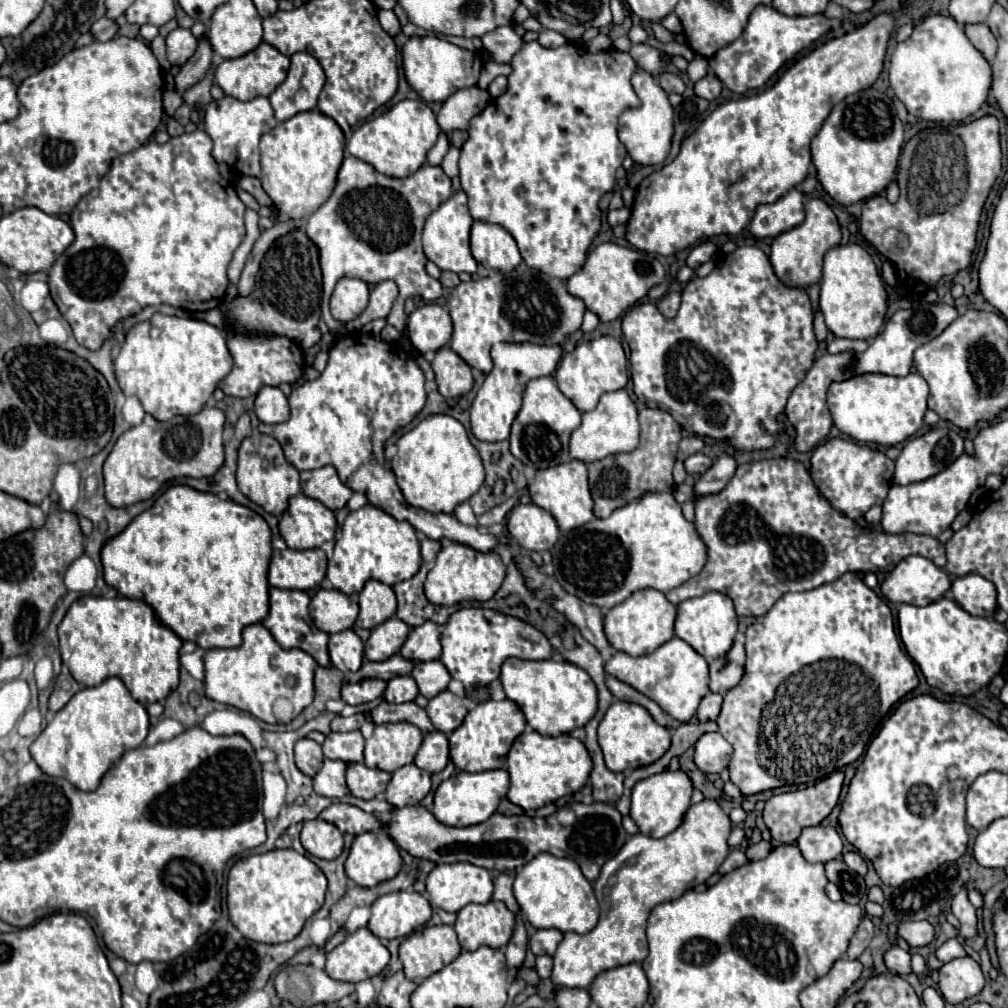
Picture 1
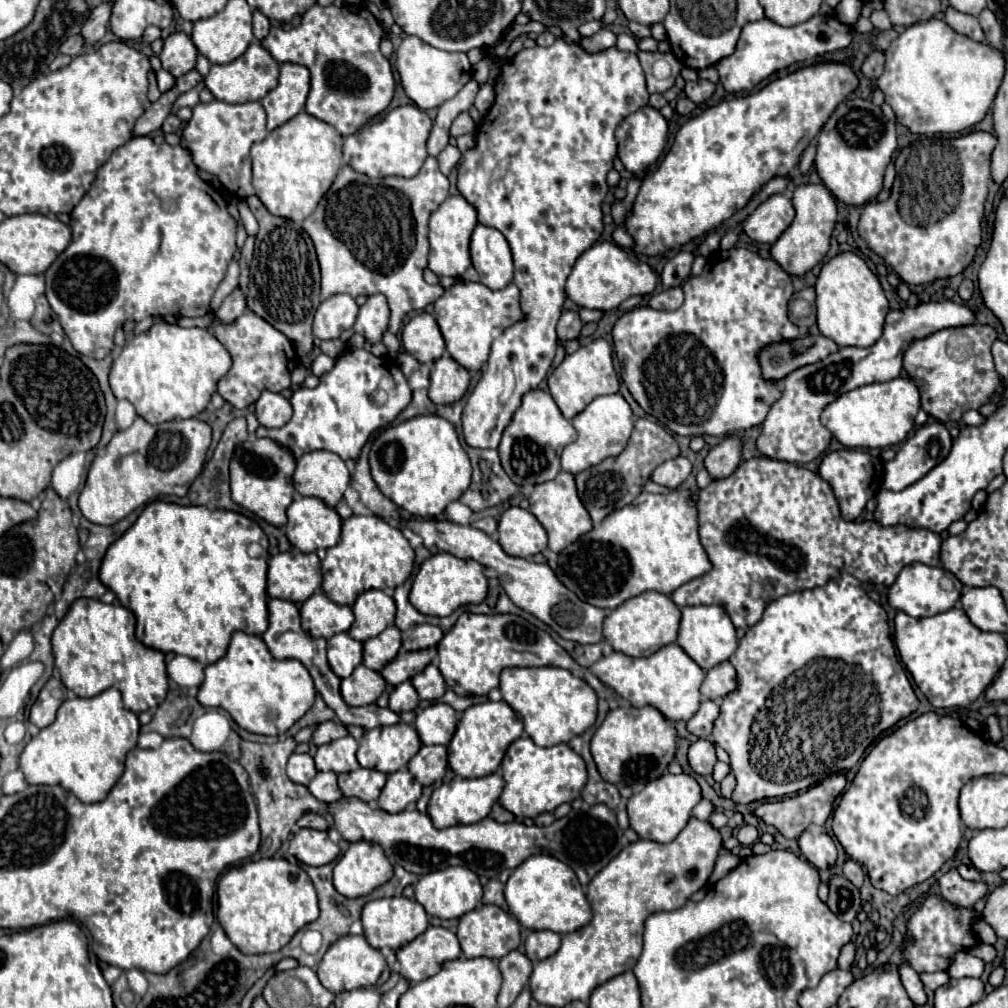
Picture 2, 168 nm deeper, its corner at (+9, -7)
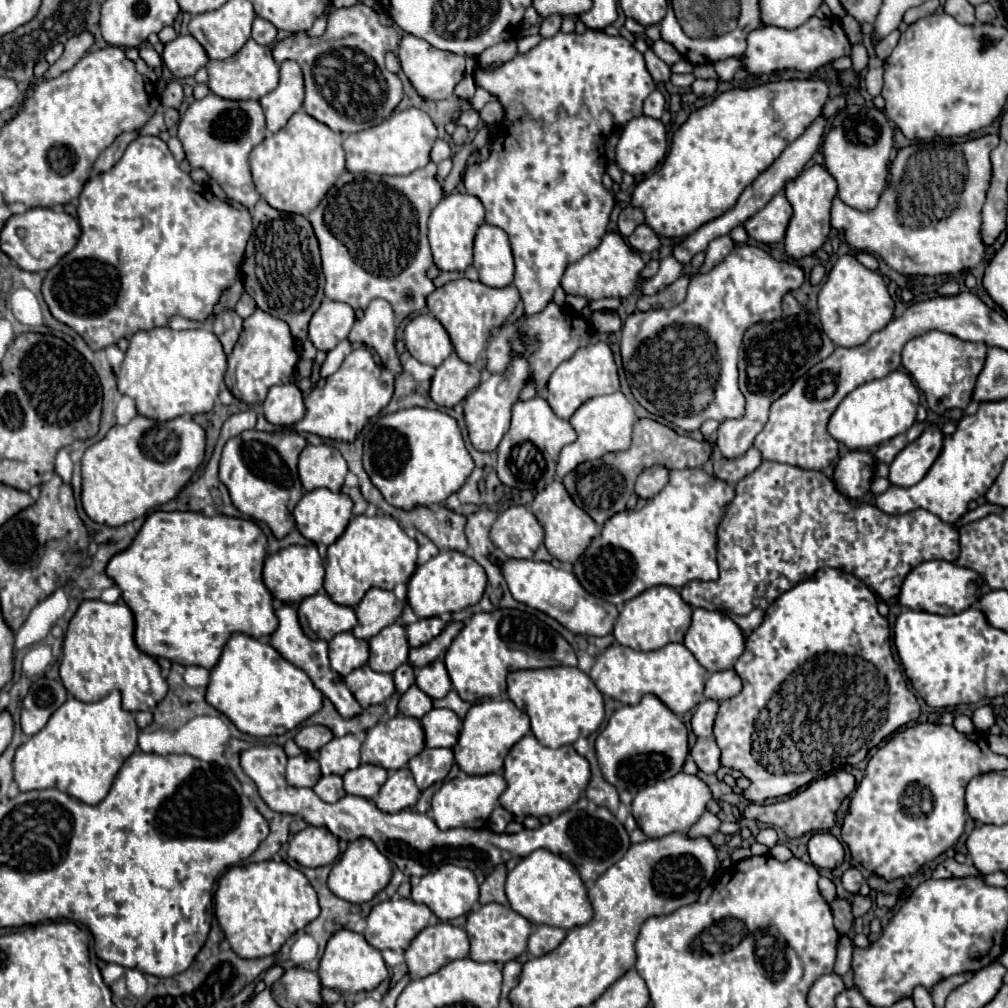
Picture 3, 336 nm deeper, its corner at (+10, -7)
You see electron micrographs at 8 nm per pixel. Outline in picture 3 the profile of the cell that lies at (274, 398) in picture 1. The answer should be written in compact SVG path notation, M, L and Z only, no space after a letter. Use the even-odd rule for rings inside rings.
M294 382L272 386L264 404L262 404L264 418L274 426L292 426L302 420L306 408L302 392Z

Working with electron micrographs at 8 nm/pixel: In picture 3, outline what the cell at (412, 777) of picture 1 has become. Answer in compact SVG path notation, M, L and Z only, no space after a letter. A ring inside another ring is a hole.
M400 768L390 772L378 796L374 796L374 804L382 812L400 812L412 808L418 798L420 798L420 788L416 786L412 774L408 772L408 768Z

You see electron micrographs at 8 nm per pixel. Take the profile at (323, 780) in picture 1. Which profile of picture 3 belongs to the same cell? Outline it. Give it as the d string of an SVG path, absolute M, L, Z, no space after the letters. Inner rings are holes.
M336 774L322 776L312 790L314 790L324 802L336 802L336 800L340 800L340 798L346 794L344 788L342 788L342 778L336 776Z

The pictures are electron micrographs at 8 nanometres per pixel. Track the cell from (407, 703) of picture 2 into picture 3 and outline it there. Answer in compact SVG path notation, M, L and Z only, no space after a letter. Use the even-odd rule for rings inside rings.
M412 684L400 698L398 702L398 710L404 716L412 716L412 718L422 718L428 710L432 708L432 698L426 696L416 684Z

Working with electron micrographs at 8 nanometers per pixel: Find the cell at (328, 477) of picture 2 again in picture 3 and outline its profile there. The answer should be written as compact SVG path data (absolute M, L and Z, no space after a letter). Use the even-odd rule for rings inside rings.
M308 444L300 454L298 476L306 492L312 492L316 488L340 492L346 474L348 474L346 460L334 446Z

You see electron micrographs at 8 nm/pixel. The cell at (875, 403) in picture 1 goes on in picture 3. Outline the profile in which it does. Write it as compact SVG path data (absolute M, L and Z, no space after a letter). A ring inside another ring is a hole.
M890 372L880 380L866 382L852 390L834 410L828 422L828 432L834 440L850 450L870 450L906 432L916 422L918 390L906 372Z

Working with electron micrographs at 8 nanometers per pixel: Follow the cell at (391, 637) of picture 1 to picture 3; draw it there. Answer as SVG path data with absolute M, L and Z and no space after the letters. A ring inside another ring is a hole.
M400 624L386 626L374 638L368 640L370 644L370 660L368 666L376 672L394 672L408 660L408 640L406 630Z

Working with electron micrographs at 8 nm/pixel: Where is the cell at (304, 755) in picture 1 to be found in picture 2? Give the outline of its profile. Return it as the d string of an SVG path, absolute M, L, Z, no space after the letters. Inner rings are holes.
M291 754L289 762L287 762L287 776L295 782L295 784L303 784L307 786L313 776L317 774L315 770L315 762L309 754Z

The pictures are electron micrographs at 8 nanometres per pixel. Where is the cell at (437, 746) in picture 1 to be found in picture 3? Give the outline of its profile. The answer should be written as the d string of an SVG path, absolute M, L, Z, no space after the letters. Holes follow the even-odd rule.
M424 748L418 756L408 762L408 768L420 790L442 782L454 762L450 748Z

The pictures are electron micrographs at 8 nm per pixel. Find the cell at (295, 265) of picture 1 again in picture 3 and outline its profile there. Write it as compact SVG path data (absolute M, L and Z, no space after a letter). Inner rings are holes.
M258 200L252 208L254 232L242 260L244 288L254 298L256 306L270 316L284 320L296 342L308 338L308 322L318 310L324 296L324 274L314 230L304 216L284 214L268 202Z

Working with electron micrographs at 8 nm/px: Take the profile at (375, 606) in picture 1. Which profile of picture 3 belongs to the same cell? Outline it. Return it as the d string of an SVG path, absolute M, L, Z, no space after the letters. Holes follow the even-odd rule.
M370 588L354 610L360 626L356 626L352 634L362 640L370 640L382 628L394 624L402 614L402 606L394 596L394 592L382 588Z

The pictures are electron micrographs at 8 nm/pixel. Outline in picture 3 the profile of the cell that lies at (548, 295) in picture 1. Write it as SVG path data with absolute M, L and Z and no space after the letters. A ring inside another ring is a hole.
M466 278L454 280L444 284L442 288L436 288L428 296L428 308L430 314L444 326L448 332L454 352L460 356L460 360L468 364L476 364L478 358L484 354L486 344L496 328L506 324L508 316L514 312L516 304L520 302L518 288L514 284L504 288L490 288L482 282L472 282Z

